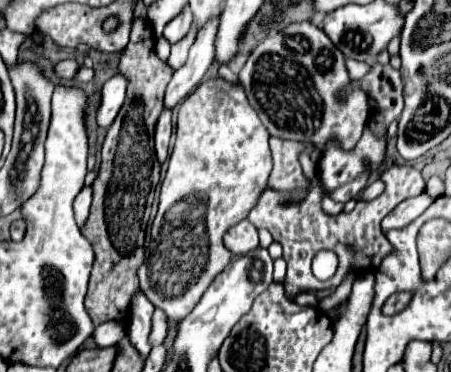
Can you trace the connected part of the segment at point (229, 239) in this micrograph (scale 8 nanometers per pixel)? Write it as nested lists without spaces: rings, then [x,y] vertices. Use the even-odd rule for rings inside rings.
[[[244,219],[242,223],[230,227],[224,235],[224,247],[232,251],[232,255],[246,255],[258,247],[258,231],[256,227]]]

